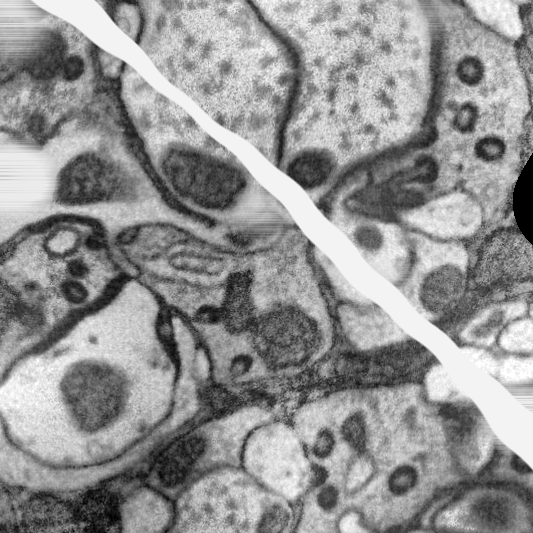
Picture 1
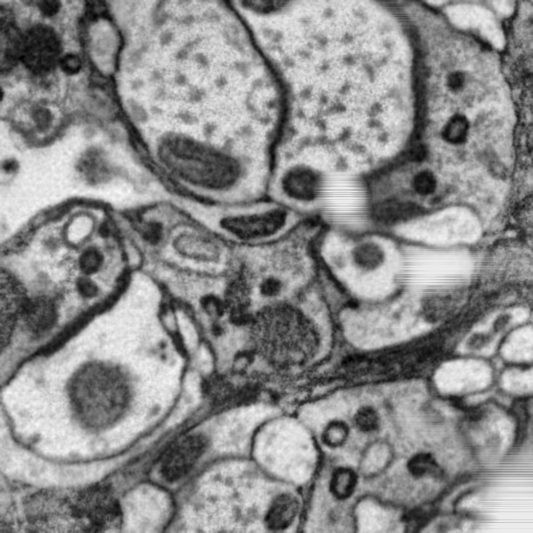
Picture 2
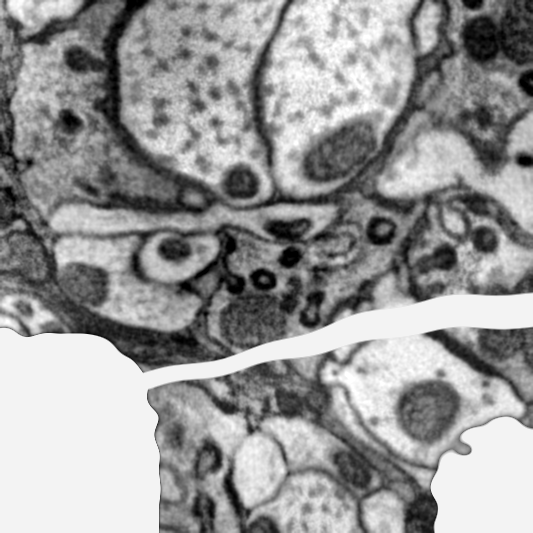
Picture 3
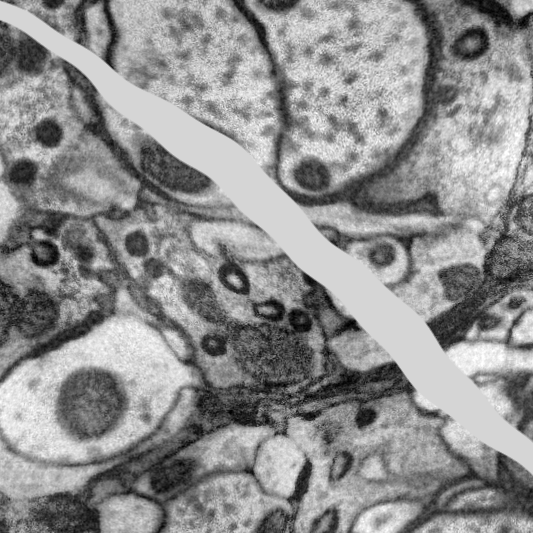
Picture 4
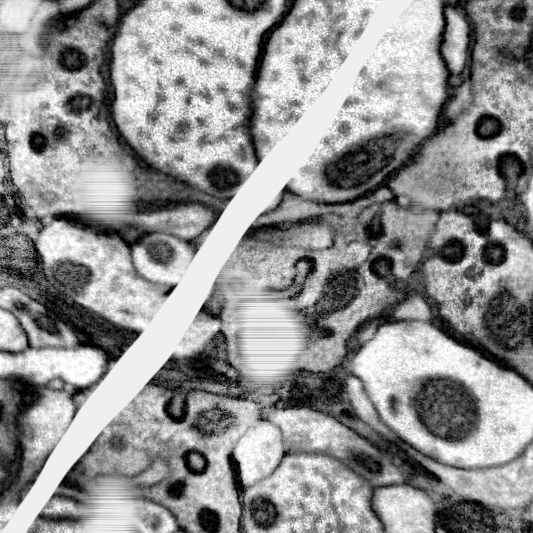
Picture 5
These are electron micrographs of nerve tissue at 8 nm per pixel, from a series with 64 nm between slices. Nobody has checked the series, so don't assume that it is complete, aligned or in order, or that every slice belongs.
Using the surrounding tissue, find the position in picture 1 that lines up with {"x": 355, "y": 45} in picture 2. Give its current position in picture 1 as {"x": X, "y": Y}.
{"x": 369, "y": 14}

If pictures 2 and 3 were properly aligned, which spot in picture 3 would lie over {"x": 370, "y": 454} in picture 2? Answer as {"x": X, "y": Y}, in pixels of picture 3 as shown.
{"x": 175, "y": 482}

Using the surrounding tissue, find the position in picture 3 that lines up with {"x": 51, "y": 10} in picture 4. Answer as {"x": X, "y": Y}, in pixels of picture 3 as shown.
{"x": 472, "y": 9}

